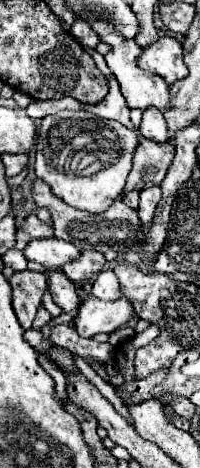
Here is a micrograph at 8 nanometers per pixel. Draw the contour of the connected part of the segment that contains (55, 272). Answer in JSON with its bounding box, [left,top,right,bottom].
[46,269,78,315]

